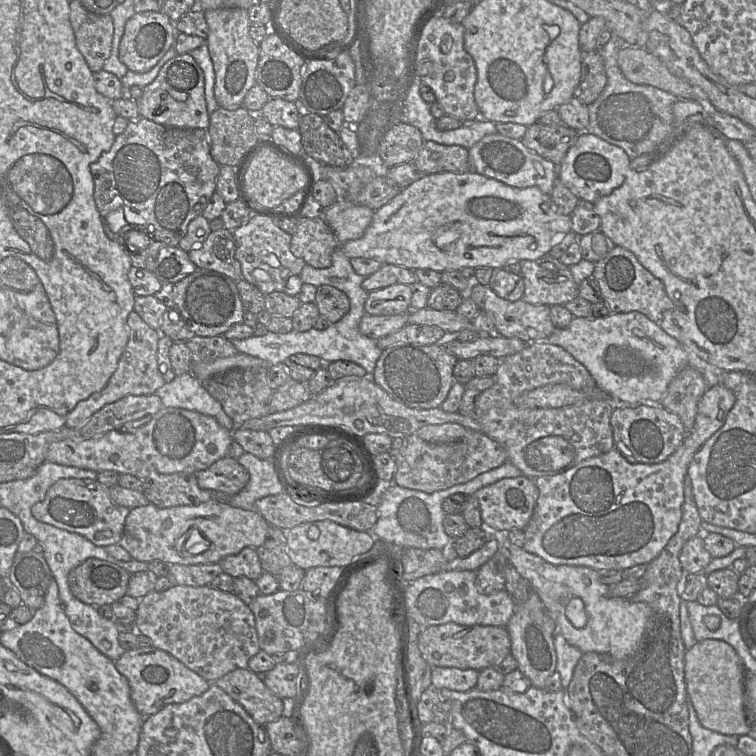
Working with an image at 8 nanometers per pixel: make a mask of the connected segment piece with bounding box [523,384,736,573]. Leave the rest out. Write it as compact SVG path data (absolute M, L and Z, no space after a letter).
M720 384L709 387L699 401L692 430L686 434L677 450L663 462L630 463L614 448L562 473L534 479L539 495L533 514L523 530L523 549L553 565L589 567L600 573L649 564L678 531L684 503L685 478L691 460L701 446L723 426L735 399L734 393Z

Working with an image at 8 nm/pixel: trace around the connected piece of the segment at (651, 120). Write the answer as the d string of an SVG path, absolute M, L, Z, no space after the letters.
M616 34L601 48L607 84L599 97L590 105L587 132L606 142L619 146L630 160L653 153L670 136L674 117L672 107L676 96L650 85L634 84L627 80L618 65L618 53L625 42Z

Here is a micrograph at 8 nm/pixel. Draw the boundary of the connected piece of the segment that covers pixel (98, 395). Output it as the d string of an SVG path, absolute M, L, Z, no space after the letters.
M134 310L128 315L127 326L128 341L119 358L116 370L100 391L93 393L87 399L76 404L74 409L68 414L65 422L66 428L79 428L103 406L125 396L154 394L165 383L159 372L157 363L158 340L161 336L160 331L150 327Z

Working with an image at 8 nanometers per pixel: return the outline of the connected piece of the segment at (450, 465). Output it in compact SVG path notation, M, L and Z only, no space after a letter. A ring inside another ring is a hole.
M469 431L463 438L450 443L429 443L415 434L393 438L389 454L396 464L395 485L425 493L466 483L507 461L505 450L497 442L475 431Z

